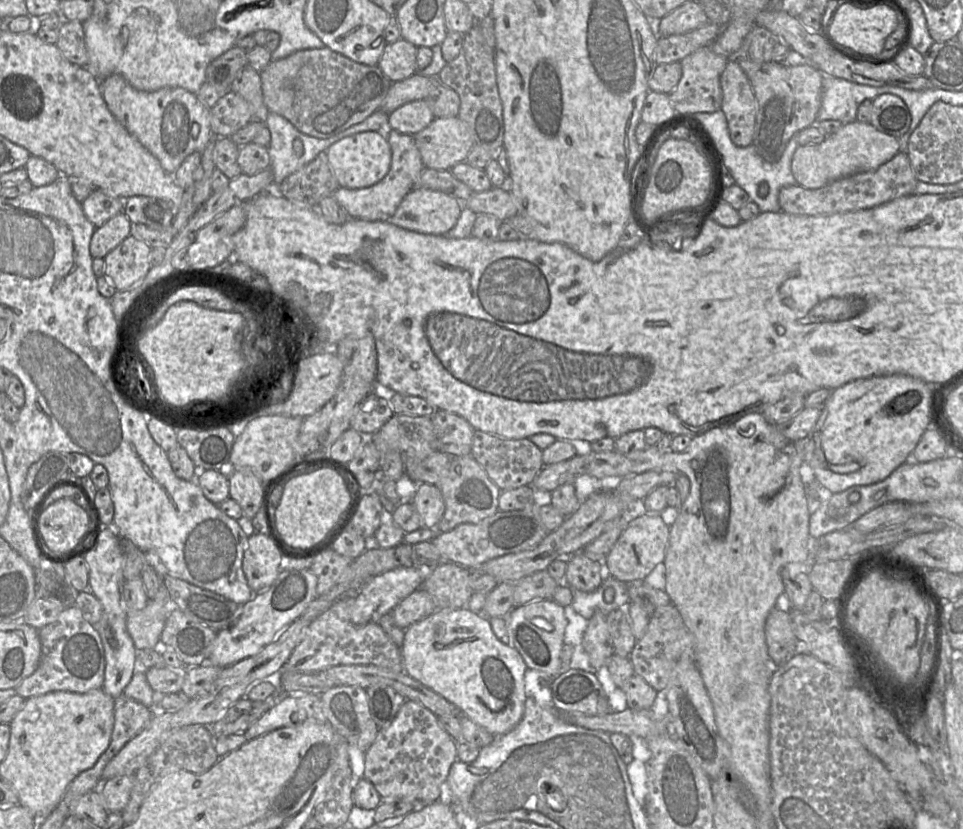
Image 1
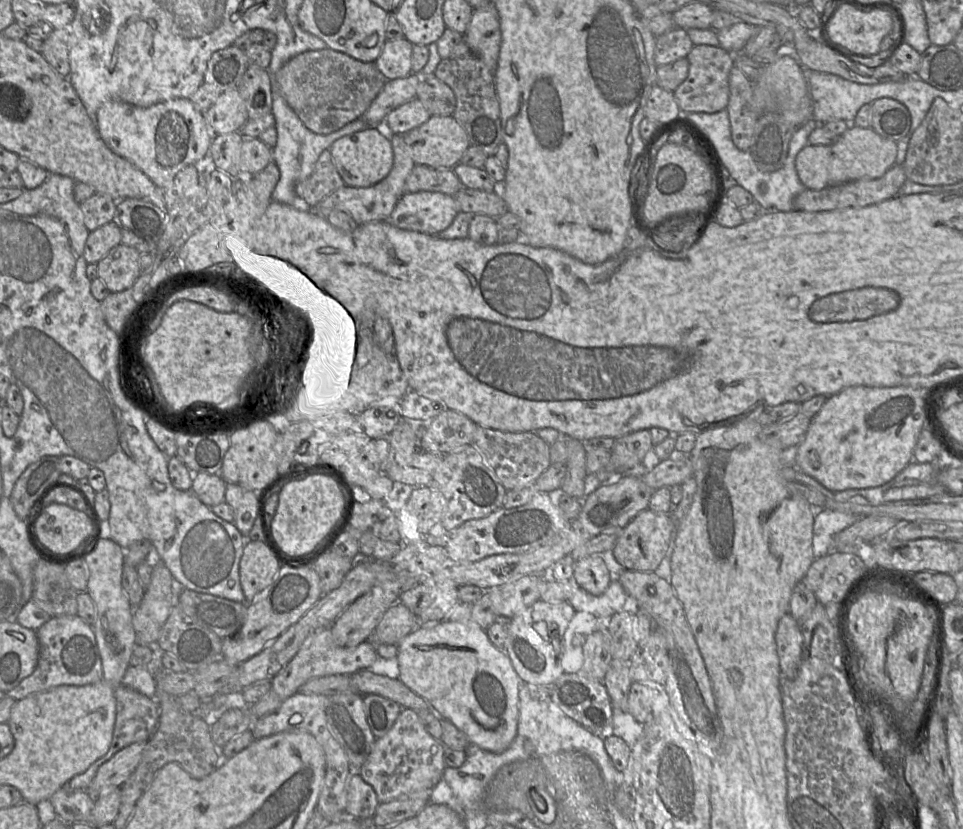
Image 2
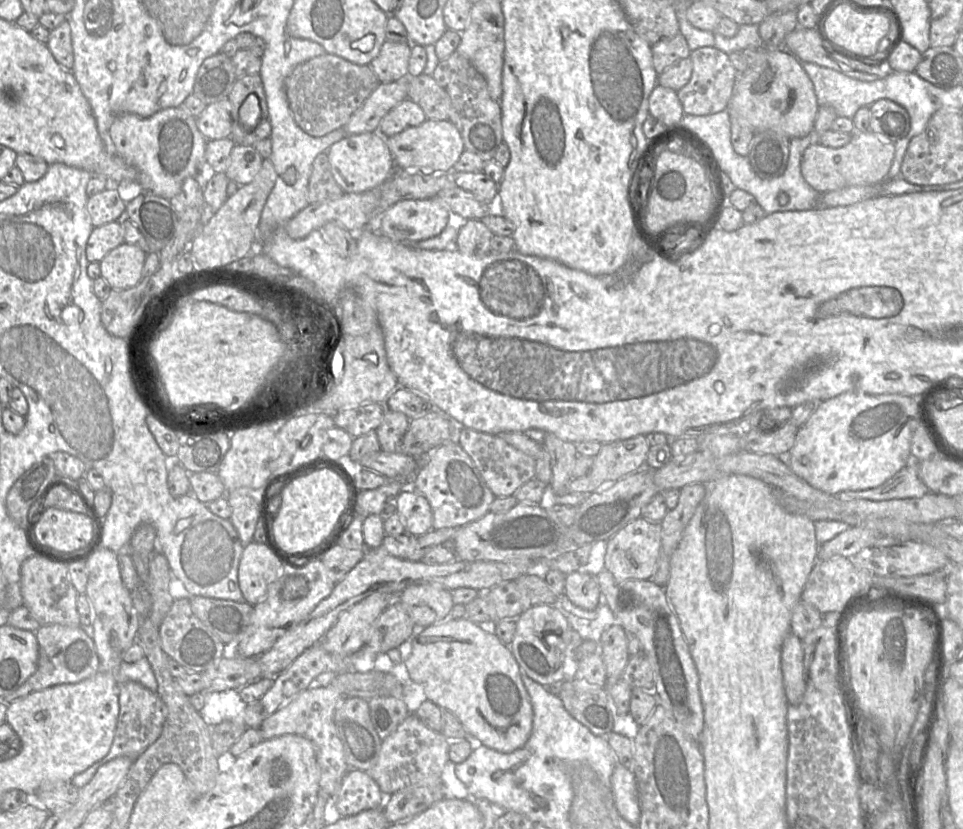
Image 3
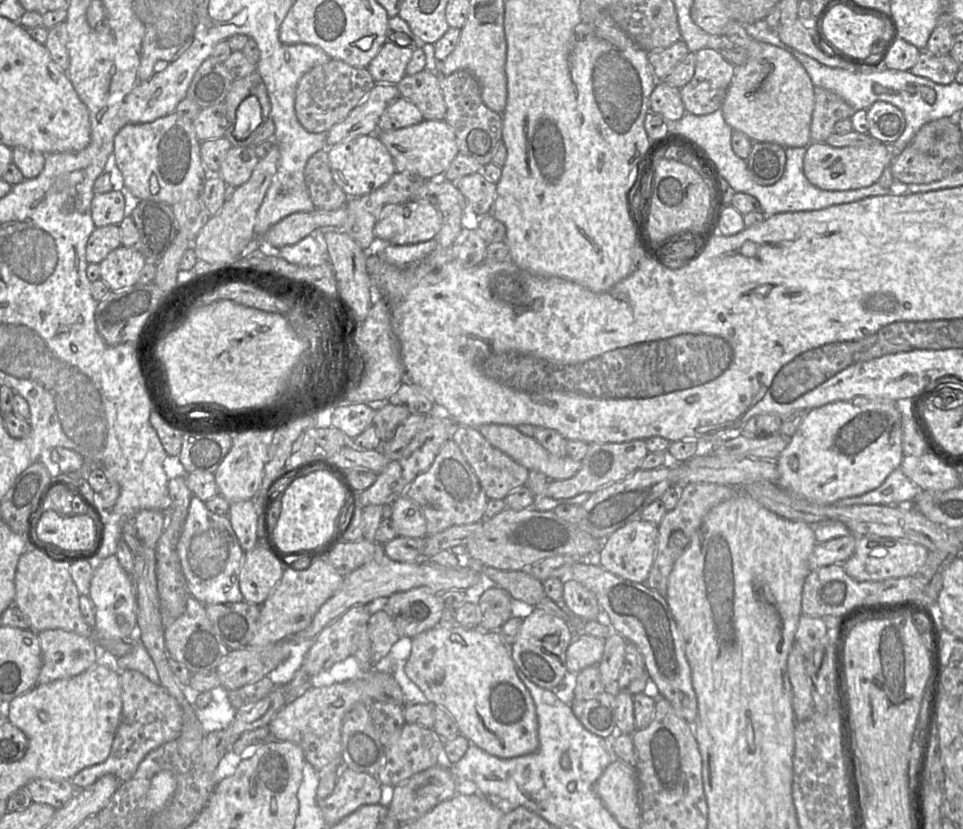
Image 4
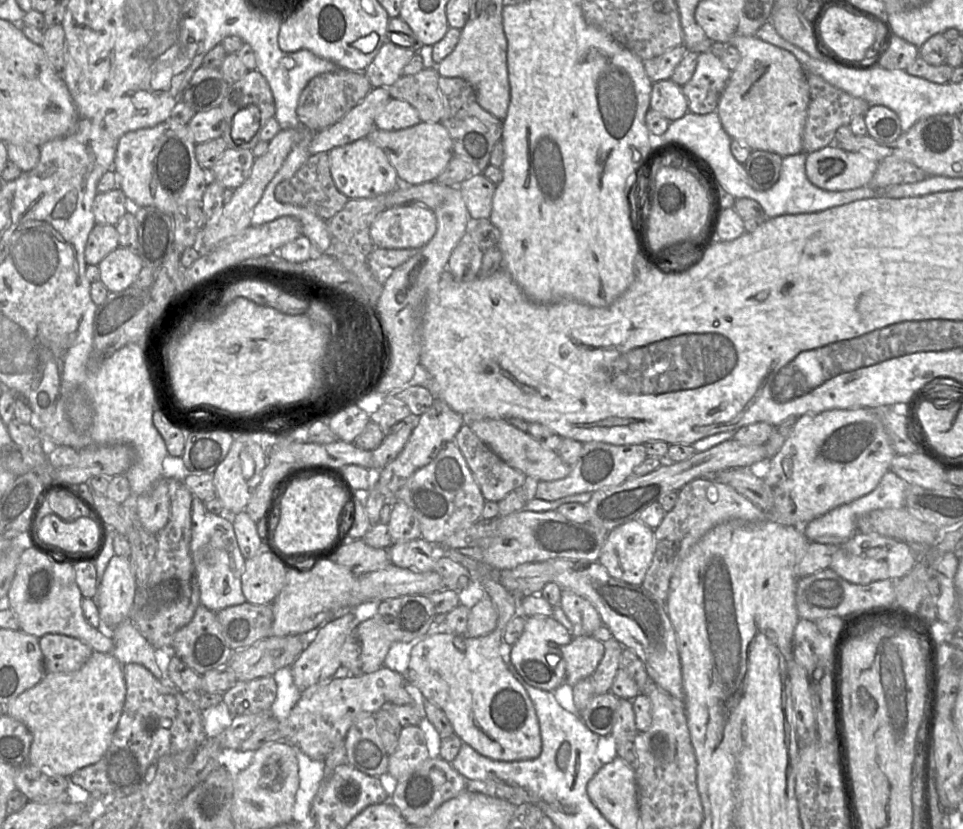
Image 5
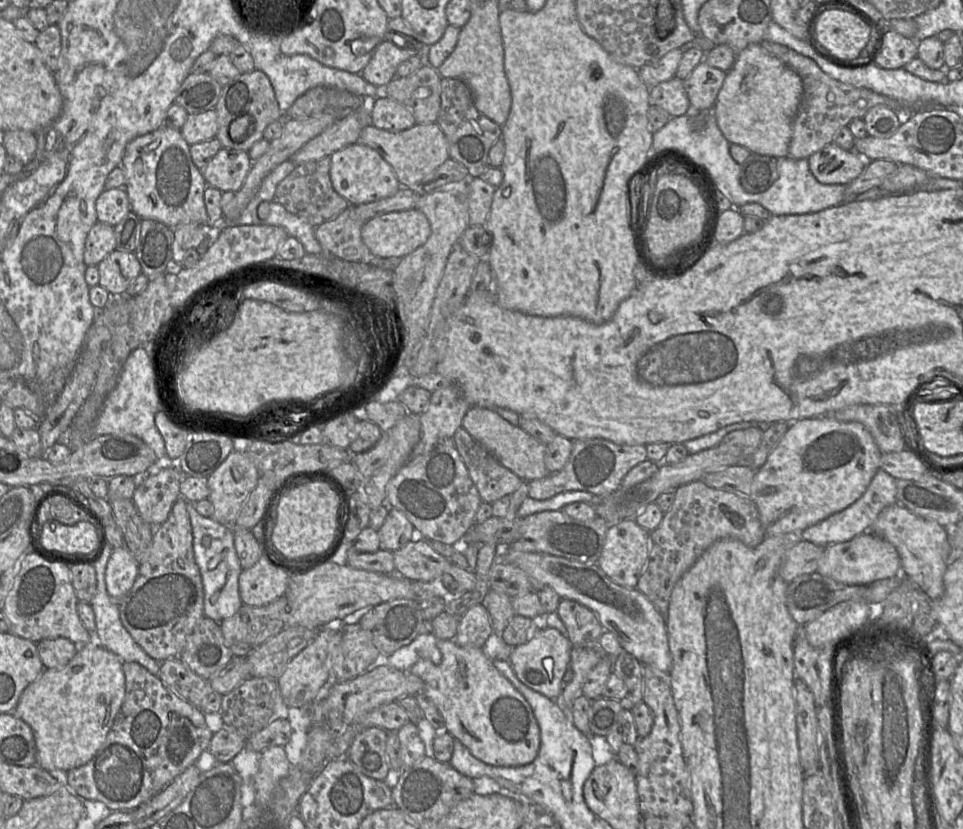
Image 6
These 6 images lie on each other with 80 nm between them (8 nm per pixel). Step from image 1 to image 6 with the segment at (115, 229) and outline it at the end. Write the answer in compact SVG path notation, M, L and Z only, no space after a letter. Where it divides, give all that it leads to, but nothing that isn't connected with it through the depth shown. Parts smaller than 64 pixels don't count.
M97 221L89 231L84 248L84 263L97 266L105 257L116 250L114 227Z

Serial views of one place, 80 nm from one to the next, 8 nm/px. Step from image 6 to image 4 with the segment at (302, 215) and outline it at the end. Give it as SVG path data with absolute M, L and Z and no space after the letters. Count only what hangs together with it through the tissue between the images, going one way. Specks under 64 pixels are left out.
M327 149L319 150L309 158L304 169L304 180L316 209L337 210L350 199L333 180Z

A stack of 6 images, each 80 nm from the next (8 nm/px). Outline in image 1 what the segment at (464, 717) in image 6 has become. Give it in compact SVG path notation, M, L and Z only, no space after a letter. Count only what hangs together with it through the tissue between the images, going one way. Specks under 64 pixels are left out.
M466 607L439 609L405 629L401 648L404 671L424 686L457 706L462 714L485 728L494 736L501 736L521 721L526 702L525 672L527 665L519 652L502 643L494 634L490 620Z

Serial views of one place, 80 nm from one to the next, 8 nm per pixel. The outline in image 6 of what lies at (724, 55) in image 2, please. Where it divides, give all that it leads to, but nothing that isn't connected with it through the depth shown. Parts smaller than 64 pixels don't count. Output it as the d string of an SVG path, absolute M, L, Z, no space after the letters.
M703 60L684 80L684 87L693 112L713 108L727 72L711 67Z

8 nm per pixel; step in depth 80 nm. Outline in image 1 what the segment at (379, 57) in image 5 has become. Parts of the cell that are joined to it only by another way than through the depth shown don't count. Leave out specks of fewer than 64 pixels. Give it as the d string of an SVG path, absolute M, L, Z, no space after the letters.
M403 38L386 43L377 66L391 82L404 80L417 72L417 49Z

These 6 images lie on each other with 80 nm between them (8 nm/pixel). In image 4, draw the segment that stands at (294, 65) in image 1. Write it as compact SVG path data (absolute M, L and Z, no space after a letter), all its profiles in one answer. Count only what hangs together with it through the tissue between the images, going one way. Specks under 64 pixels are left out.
M331 58L328 62L311 68L300 78L295 92L297 119L310 133L327 133L365 99L375 84L367 68L353 67Z

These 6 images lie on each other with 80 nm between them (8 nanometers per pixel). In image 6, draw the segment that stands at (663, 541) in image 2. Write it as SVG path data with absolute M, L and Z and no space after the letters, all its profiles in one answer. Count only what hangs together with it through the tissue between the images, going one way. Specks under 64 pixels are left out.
M635 519L609 525L604 546L597 564L615 583L626 588L637 588L639 578L650 553L650 532L640 527Z

